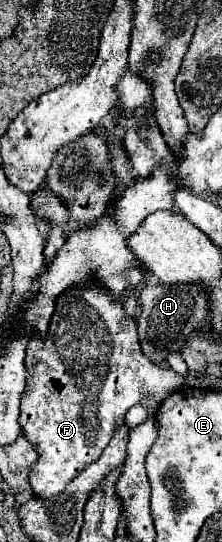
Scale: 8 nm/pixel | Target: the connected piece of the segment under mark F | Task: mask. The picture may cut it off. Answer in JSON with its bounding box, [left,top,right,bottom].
[18,281,184,497]

